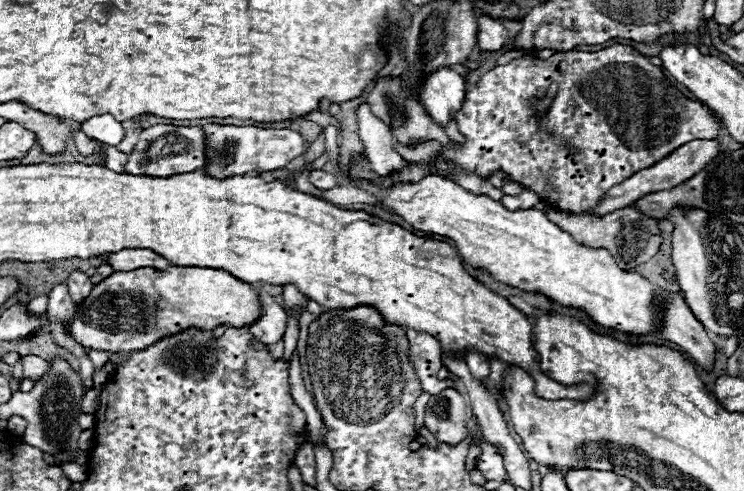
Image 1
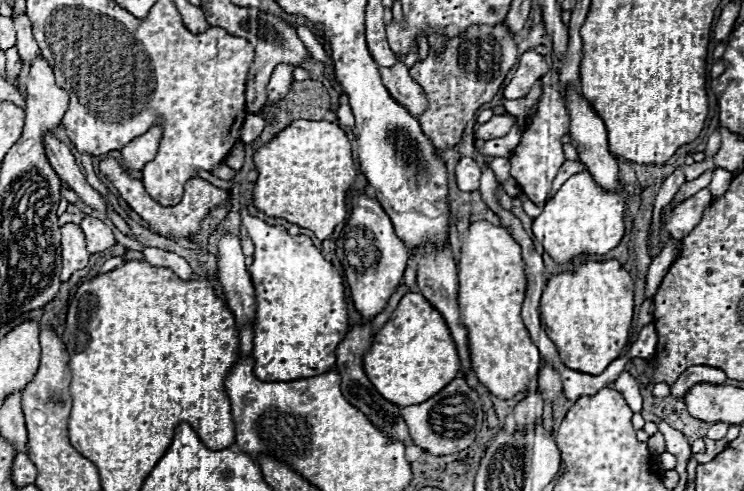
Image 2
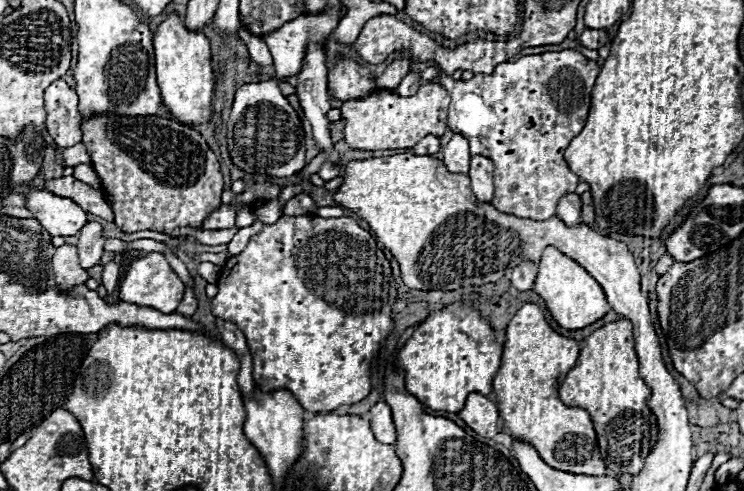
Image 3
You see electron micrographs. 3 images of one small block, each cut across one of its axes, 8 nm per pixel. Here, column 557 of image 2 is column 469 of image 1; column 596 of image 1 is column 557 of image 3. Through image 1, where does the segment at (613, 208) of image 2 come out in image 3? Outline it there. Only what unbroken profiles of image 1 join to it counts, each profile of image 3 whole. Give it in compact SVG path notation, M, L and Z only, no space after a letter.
M548 246L544 250L538 266L536 284L532 286L532 290L542 296L552 318L566 330L582 330L610 312L606 294L600 284L578 262L574 262L554 246Z

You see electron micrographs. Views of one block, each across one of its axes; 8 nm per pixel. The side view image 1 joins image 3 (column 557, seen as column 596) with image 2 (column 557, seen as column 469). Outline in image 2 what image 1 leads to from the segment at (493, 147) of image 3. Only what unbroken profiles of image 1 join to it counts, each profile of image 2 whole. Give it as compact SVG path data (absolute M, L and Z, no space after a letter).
M544 86L544 94L538 102L538 110L536 110L532 122L528 124L528 130L522 134L522 140L516 146L512 158L510 158L510 176L518 182L522 192L538 208L542 208L544 202L550 198L552 180L554 180L556 172L560 170L560 164L564 164L564 160L566 160L560 136L568 134L568 126L570 126L570 116L564 108L562 94L552 86Z

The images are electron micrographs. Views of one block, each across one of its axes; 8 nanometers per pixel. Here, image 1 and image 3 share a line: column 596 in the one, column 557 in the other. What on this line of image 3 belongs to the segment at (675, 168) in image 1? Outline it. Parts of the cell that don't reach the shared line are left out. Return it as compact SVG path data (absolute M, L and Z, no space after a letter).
M564 194L558 202L556 216L564 220L566 224L578 224L580 222L580 196L578 194Z

